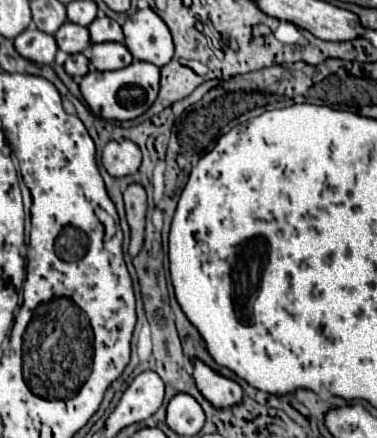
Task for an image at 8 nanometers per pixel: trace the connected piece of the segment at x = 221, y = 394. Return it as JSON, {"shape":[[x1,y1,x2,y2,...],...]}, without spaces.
{"shape":[[193,360,193,378,195,378,199,392,215,408,233,408,233,404,241,404,241,398,243,398,241,386,213,372,201,360]]}

